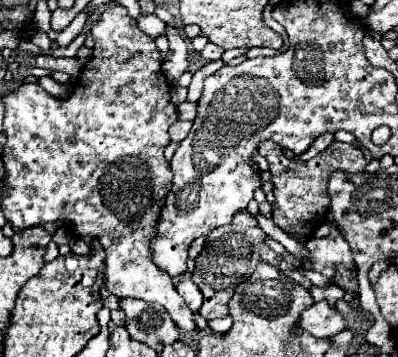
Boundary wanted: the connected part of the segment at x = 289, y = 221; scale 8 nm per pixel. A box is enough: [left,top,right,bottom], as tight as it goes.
[258,140,367,242]

